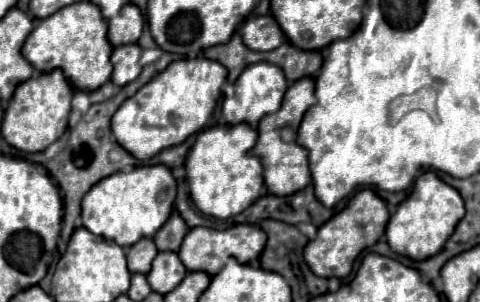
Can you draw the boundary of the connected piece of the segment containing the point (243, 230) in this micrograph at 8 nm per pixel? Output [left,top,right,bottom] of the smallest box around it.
[178,225,266,277]

